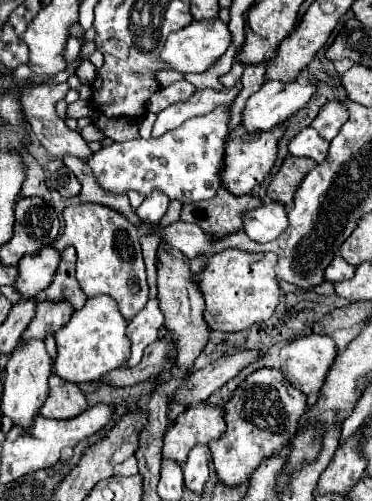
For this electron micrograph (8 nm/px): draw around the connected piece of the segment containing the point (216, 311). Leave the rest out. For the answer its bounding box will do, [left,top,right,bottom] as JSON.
[197,249,283,331]

